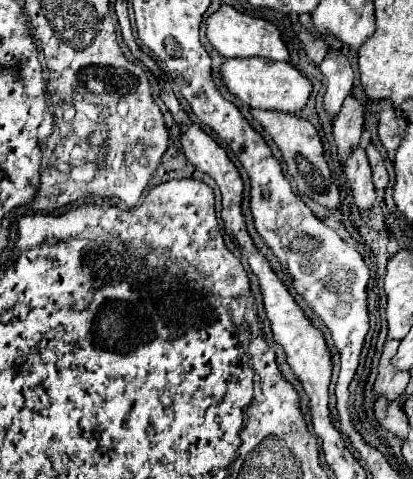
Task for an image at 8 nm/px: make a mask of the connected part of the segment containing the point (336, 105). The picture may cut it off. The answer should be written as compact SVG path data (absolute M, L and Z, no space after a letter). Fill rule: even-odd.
M331 49L325 59L321 61L319 65L321 73L327 77L327 91L325 91L325 111L335 117L345 101L345 97L351 93L351 87L353 87L353 69L347 61L347 57L341 53L341 51L335 51Z

